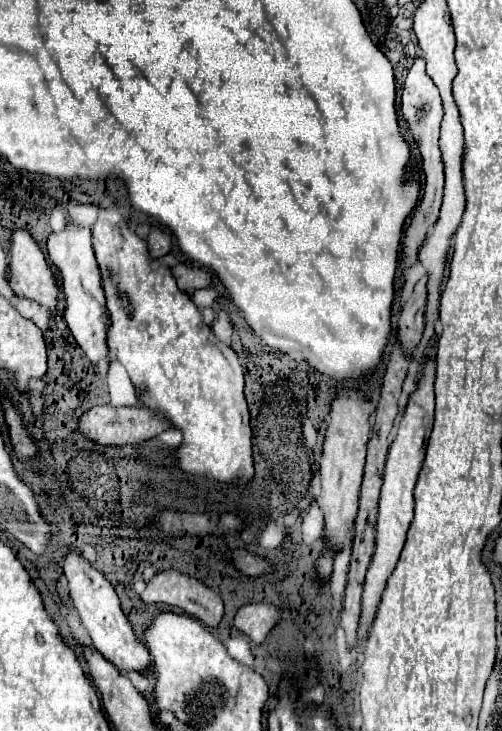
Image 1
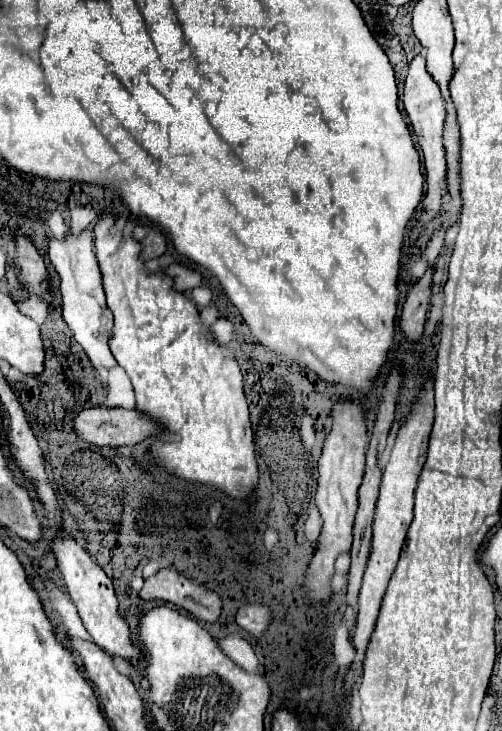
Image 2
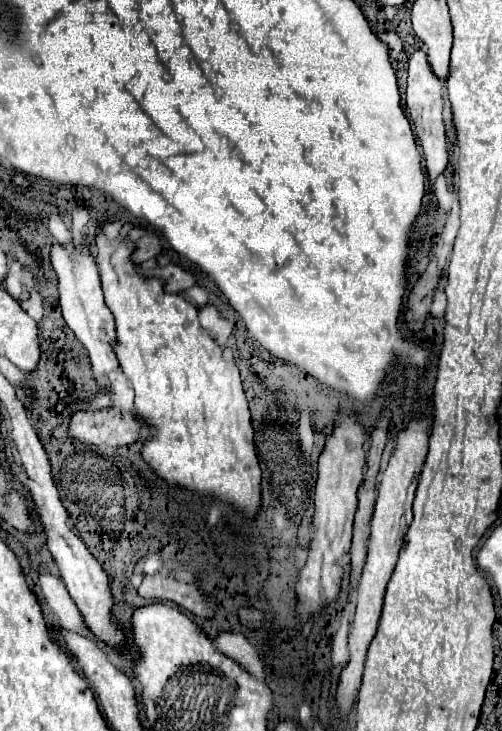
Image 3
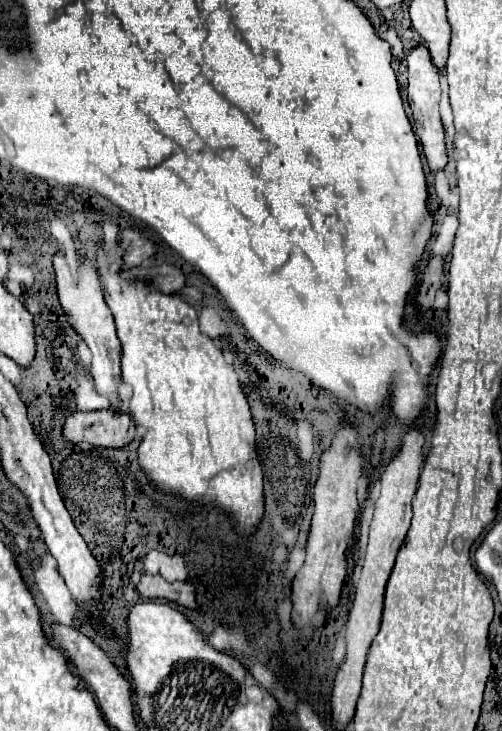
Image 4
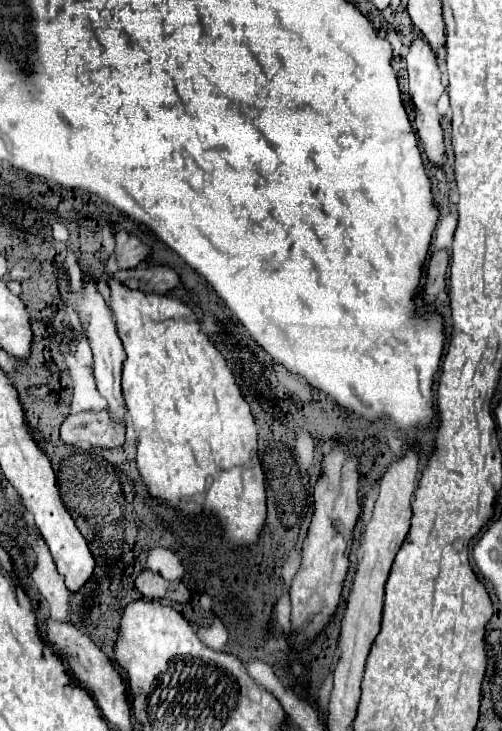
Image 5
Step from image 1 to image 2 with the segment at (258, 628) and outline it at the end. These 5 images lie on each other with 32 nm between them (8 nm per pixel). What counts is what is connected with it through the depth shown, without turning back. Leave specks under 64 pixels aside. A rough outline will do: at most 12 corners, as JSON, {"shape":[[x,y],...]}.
{"shape":[[262,604],[240,606],[236,624],[260,640],[272,622]]}

